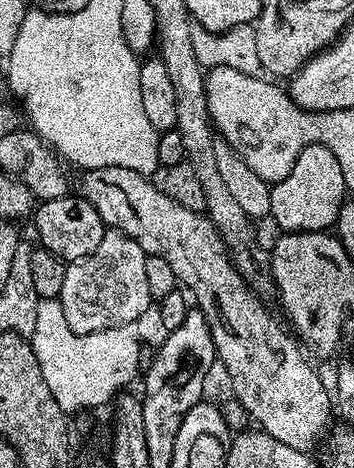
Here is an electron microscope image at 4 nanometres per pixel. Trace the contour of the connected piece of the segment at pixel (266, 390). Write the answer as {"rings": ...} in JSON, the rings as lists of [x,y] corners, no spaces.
{"rings":[[[102,167],[83,171],[80,176],[78,194],[82,195],[85,201],[89,201],[93,209],[97,209],[101,221],[110,230],[125,233],[125,237],[133,237],[133,241],[137,241],[137,245],[147,256],[161,257],[169,261],[169,269],[185,288],[193,303],[195,298],[194,306],[203,314],[213,333],[215,354],[221,367],[223,363],[224,369],[227,370],[231,391],[235,394],[236,401],[259,422],[256,423],[258,430],[281,441],[281,445],[289,445],[289,449],[314,452],[314,447],[318,443],[320,446],[321,440],[328,434],[329,424],[333,419],[332,396],[327,396],[327,387],[323,384],[322,377],[307,364],[306,357],[299,352],[300,344],[283,332],[284,324],[279,324],[267,312],[266,305],[259,300],[262,298],[243,280],[243,275],[231,262],[223,238],[206,214],[185,209],[185,205],[177,205],[177,201],[173,201],[173,197],[165,197],[165,193],[161,193],[161,189],[157,189],[148,176],[133,169]]]}

